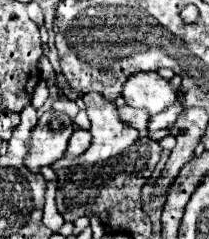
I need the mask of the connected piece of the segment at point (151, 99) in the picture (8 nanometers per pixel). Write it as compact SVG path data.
M136 73L130 75L122 87L126 105L146 109L148 115L156 115L166 107L174 105L176 91L158 73Z

